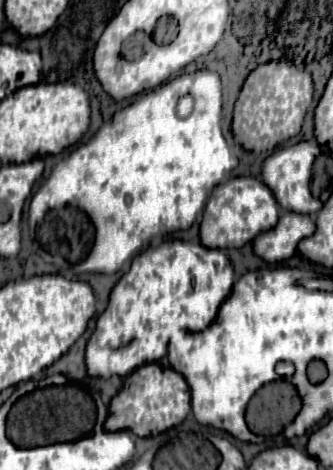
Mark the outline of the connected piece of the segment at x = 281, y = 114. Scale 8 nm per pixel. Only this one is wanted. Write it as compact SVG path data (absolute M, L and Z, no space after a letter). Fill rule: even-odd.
M266 62L266 64L258 66L246 78L242 92L240 92L236 106L234 106L232 132L234 132L236 140L250 152L270 152L270 150L274 150L280 142L286 142L288 138L292 138L300 132L304 116L310 108L312 96L314 96L314 82L312 82L312 76L308 72L298 70L296 66L292 66L288 62Z

